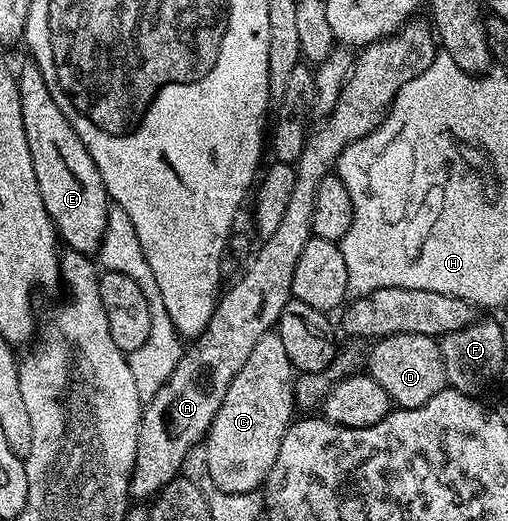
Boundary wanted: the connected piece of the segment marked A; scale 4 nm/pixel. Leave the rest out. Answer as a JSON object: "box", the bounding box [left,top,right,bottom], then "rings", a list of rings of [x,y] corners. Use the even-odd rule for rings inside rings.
{"box":[129,21,439,499],"rings":[[[417,21],[406,22],[396,33],[362,47],[356,55],[335,108],[327,115],[327,120],[322,121],[325,123],[305,139],[305,147],[295,164],[295,188],[291,191],[291,200],[287,200],[287,212],[283,212],[279,228],[260,243],[253,263],[242,272],[241,279],[218,297],[207,328],[184,347],[179,364],[175,364],[175,372],[167,376],[163,388],[159,388],[159,392],[142,405],[135,464],[129,481],[130,499],[152,499],[182,473],[181,465],[189,449],[208,435],[215,412],[219,412],[219,404],[223,404],[223,396],[227,396],[231,380],[235,380],[239,368],[247,364],[251,348],[255,348],[257,341],[276,327],[283,308],[291,300],[295,264],[303,252],[303,244],[307,244],[313,232],[311,216],[319,180],[331,173],[331,167],[343,148],[367,136],[385,119],[399,88],[425,72],[439,53],[430,25],[426,21]]]}

